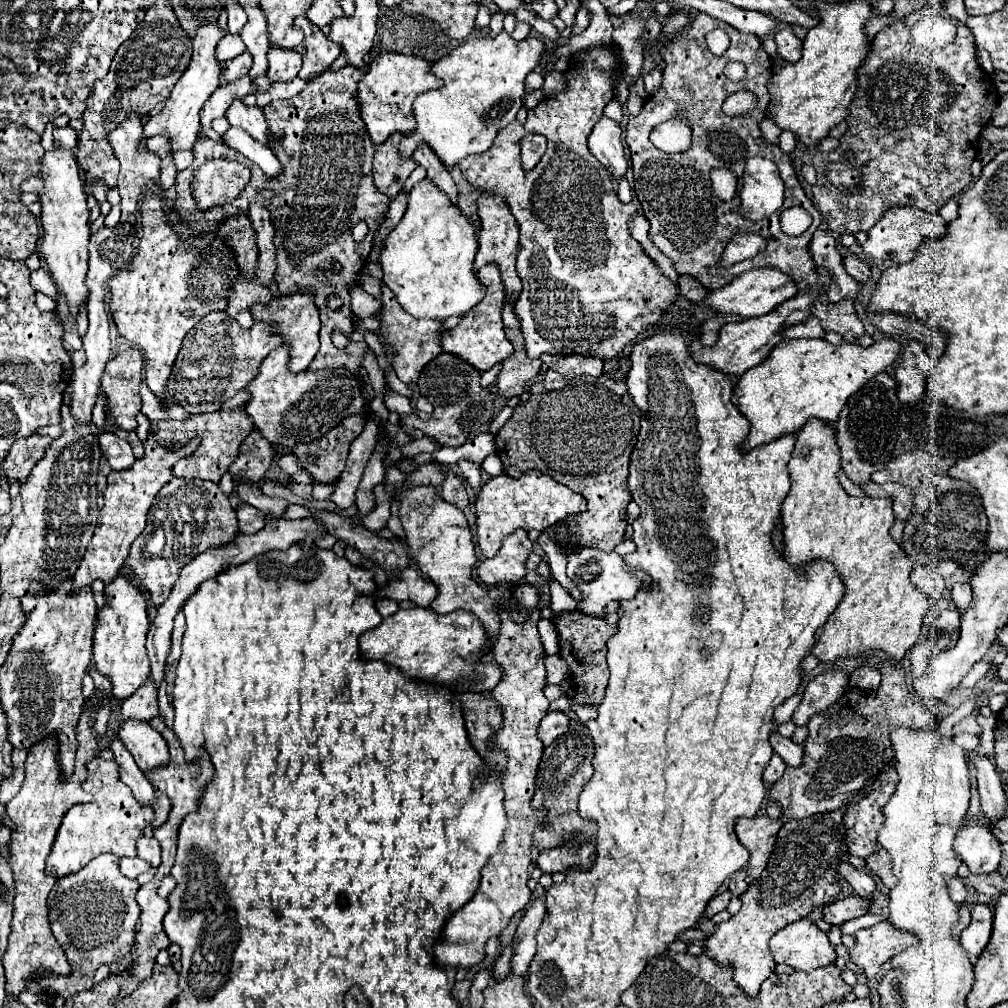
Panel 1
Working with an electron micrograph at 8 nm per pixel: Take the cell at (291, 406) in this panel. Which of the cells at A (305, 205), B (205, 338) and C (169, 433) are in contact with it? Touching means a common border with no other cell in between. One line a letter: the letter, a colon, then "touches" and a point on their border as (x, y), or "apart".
A: touches (335, 368)
B: touches (261, 364)
C: touches (249, 416)

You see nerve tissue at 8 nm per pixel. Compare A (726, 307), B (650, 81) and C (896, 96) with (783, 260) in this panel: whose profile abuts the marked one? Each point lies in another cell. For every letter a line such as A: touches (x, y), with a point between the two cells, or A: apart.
A: touches (759, 267)
B: touches (661, 85)
C: touches (818, 210)

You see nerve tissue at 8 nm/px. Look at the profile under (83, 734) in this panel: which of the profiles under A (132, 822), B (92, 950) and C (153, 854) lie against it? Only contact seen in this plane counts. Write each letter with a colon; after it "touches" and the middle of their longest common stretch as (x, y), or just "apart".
A: touches (67, 812)
B: touches (55, 937)
C: apart

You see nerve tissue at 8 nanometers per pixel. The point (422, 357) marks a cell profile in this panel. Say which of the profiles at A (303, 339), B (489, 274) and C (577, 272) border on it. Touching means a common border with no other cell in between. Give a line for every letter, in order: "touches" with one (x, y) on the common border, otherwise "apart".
A: apart
B: touches (440, 341)
C: apart

